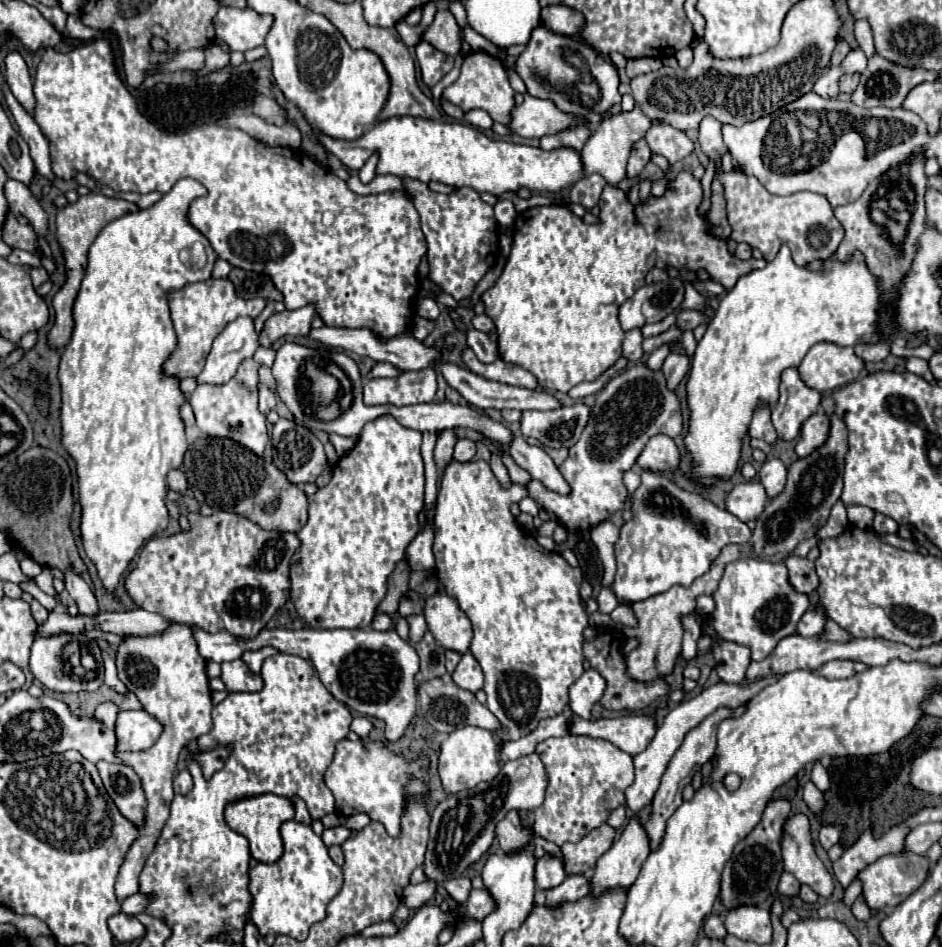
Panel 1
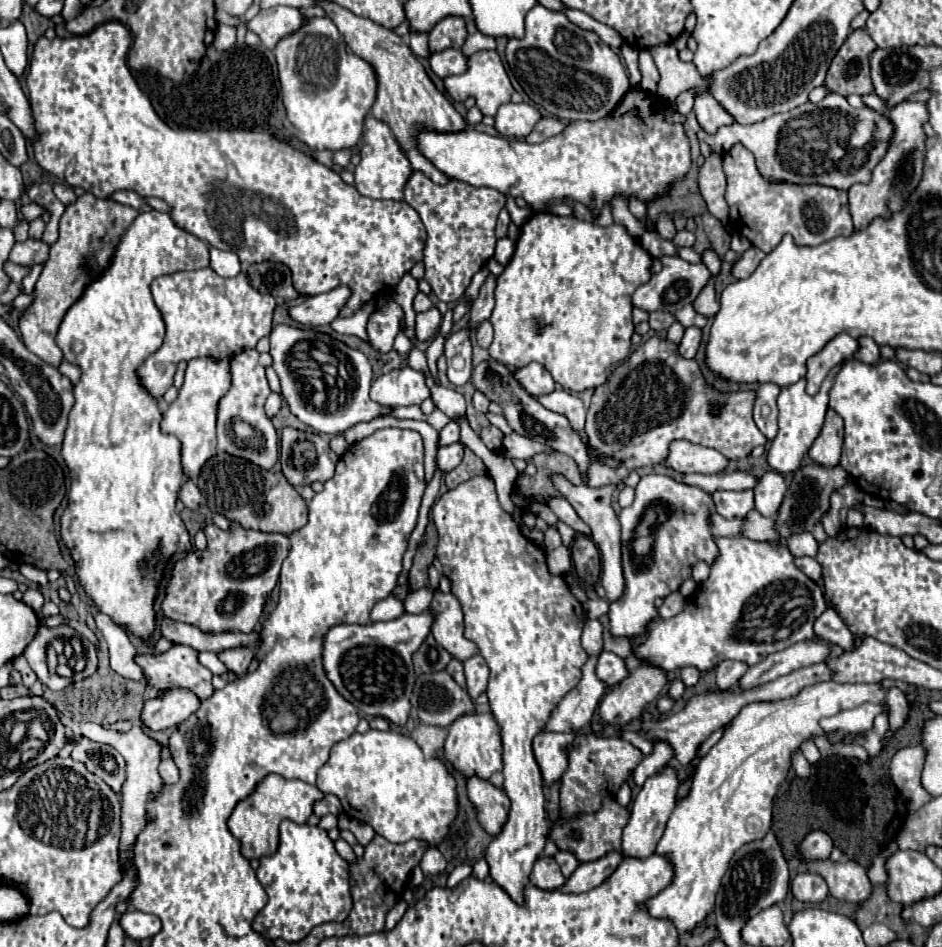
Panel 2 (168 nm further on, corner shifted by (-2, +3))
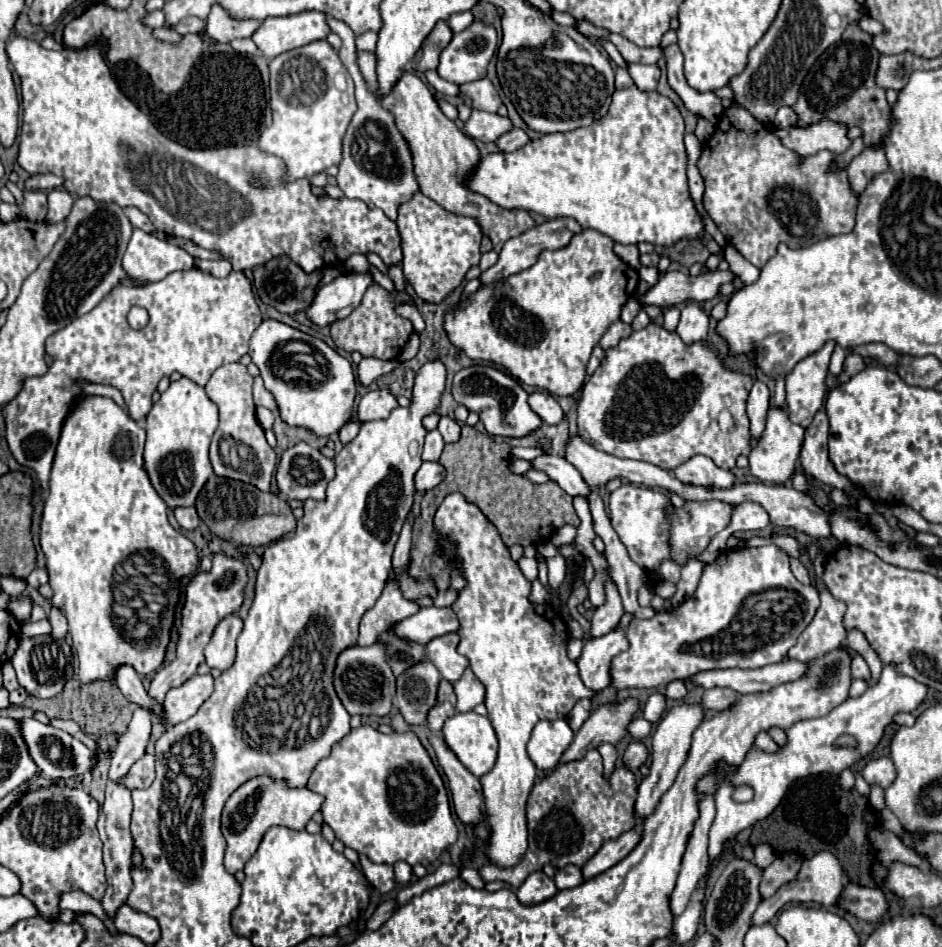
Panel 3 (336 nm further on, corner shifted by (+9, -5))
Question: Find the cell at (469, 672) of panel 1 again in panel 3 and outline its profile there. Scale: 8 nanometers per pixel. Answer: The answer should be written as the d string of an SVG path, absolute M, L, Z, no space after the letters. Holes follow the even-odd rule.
M470 667L454 683L454 693L458 697L458 705L456 705L458 711L470 711L472 707L484 701L484 685L476 679Z

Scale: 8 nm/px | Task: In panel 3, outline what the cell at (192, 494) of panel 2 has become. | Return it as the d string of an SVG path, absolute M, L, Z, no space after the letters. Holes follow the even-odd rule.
M176 507L174 515L184 529L196 529L198 527L198 515L194 507Z

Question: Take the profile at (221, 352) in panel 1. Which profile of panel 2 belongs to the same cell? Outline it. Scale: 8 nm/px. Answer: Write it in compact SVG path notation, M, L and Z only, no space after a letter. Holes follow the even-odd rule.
M191 359L185 383L179 389L177 399L163 411L161 429L167 435L175 435L181 441L181 467L187 479L197 479L199 469L217 453L217 439L215 439L215 423L217 423L217 405L219 399L227 393L231 385L229 379L229 361L215 361L215 359Z

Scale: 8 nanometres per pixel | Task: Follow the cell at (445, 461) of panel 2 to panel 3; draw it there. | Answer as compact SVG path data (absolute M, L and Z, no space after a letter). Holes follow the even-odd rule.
M424 461L414 477L416 491L428 491L434 489L442 479L446 477L446 469L438 461Z

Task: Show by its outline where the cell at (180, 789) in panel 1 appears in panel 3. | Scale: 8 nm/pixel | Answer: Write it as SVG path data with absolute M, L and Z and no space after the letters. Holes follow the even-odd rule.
M144 755L140 761L136 761L136 765L128 771L128 777L124 779L124 783L130 789L146 789L150 787L154 781L154 757L152 755Z

